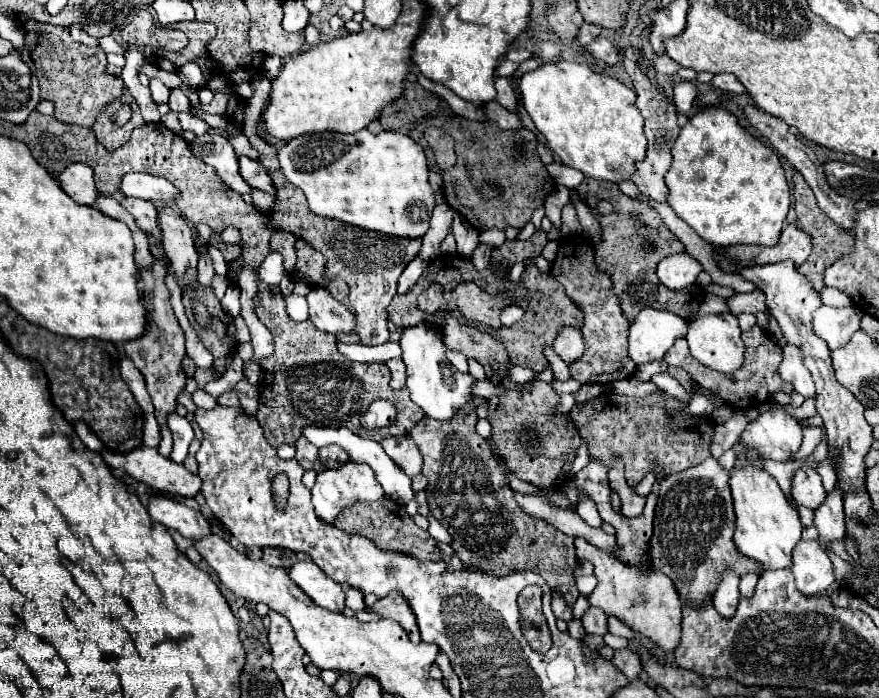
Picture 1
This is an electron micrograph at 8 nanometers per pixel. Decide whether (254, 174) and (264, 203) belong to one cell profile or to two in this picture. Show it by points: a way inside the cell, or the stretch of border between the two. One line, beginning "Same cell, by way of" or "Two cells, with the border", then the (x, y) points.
Two cells, with the border (252, 188), (260, 189), (261, 191), (265, 191), (265, 193), (275, 194)

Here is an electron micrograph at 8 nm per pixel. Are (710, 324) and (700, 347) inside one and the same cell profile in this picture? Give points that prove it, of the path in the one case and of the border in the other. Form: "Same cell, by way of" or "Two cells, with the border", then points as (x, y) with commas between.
Same cell, by way of (707, 337)

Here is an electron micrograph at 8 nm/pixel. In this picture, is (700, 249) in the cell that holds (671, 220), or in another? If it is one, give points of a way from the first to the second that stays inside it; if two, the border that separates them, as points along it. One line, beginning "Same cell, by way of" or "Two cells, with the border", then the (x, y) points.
Same cell, by way of (686, 236)

